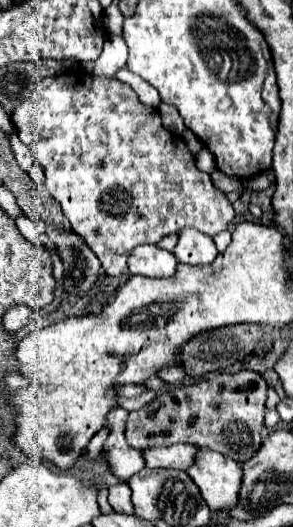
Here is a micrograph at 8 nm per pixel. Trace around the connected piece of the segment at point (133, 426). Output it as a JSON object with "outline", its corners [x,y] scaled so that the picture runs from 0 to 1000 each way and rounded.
{"outline":[[[826,702],[805,710],[744,710],[724,721],[689,721],[662,732],[614,732],[580,744],[560,744],[546,755],[512,763],[471,782],[444,782],[430,801],[430,839],[464,850],[519,850],[519,846],[580,846],[580,843],[662,843],[676,850],[737,854],[778,869],[799,869],[812,880],[833,880],[853,865],[881,858],[887,846],[887,816],[901,808],[901,782],[908,782],[908,721],[860,702]]]}

